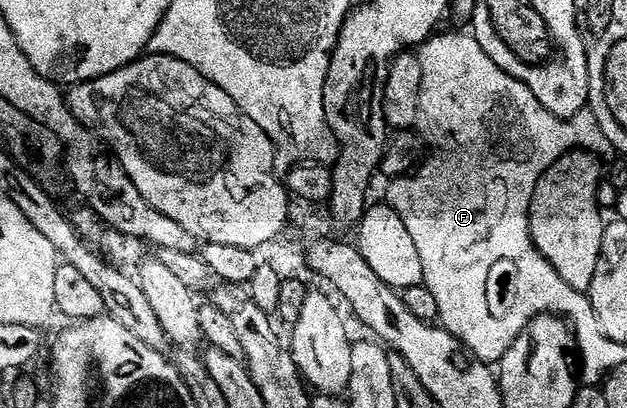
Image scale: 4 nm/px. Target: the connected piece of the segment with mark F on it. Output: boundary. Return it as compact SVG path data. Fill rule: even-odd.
M452 31L456 32L448 32L445 36L434 34L418 48L418 59L422 66L422 94L418 102L416 122L419 135L427 143L429 140L436 149L433 150L429 160L427 157L423 161L422 167L415 174L393 179L389 183L392 185L388 188L386 203L395 210L398 218L402 218L402 222L406 222L406 230L410 230L411 236L414 237L414 246L418 246L418 255L422 258L422 270L424 271L423 284L428 287L430 294L434 294L434 298L438 302L439 323L454 338L462 341L464 347L472 355L477 356L483 364L495 365L506 354L506 350L510 350L510 346L514 346L514 342L522 334L522 330L526 330L526 326L535 316L550 315L567 318L576 334L578 356L584 359L584 376L588 379L585 381L592 386L599 385L606 376L605 369L600 369L604 364L604 347L606 347L604 331L600 328L598 318L594 314L594 306L587 295L574 290L574 286L570 286L567 282L562 282L562 274L558 274L558 270L554 270L554 266L550 266L550 262L546 262L546 258L542 258L542 254L534 246L532 231L530 230L530 206L534 198L536 183L542 178L542 174L546 174L546 170L550 166L554 166L554 162L558 162L558 158L577 150L587 150L593 154L607 153L609 146L606 134L602 134L594 114L587 110L569 120L563 120L550 114L550 110L546 110L546 106L542 106L542 102L538 102L538 98L534 98L532 91L522 81L515 80L513 76L506 74L506 70L502 70L502 66L498 66L494 62L494 58L490 58L490 54L486 54L486 50L482 50L482 46L476 41L475 35L463 36L460 33L463 31Z

